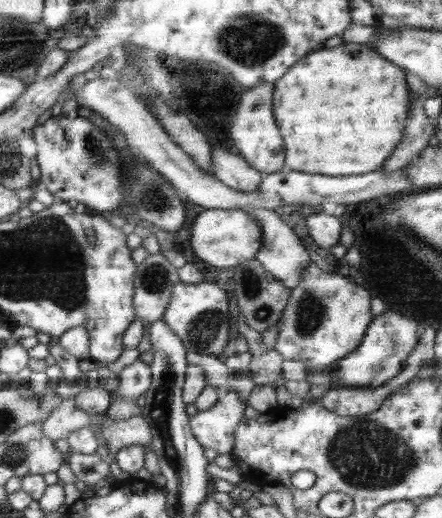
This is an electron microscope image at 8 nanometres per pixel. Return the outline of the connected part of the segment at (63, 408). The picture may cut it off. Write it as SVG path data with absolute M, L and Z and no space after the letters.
M74 398L60 399L57 407L50 413L50 416L43 422L42 432L52 442L58 439L67 439L78 429L90 426L92 422L90 413L77 407Z

